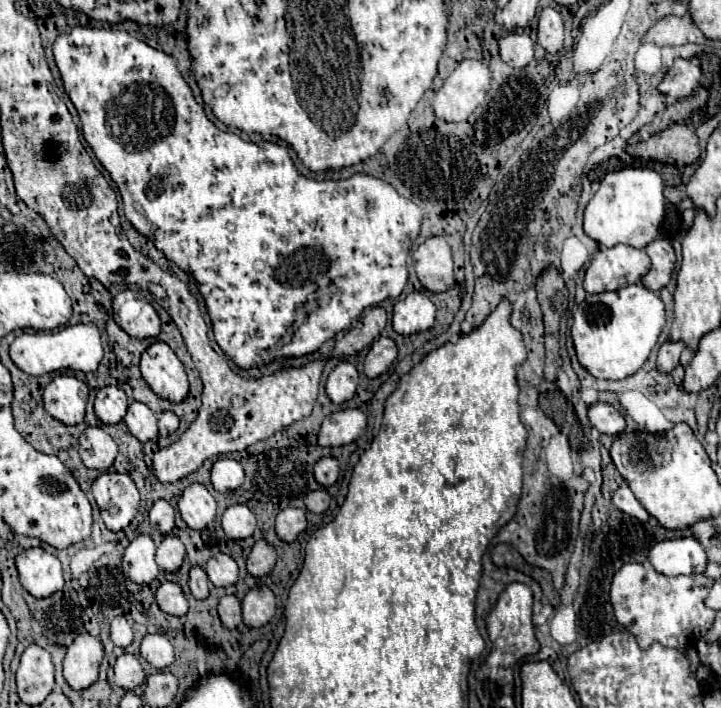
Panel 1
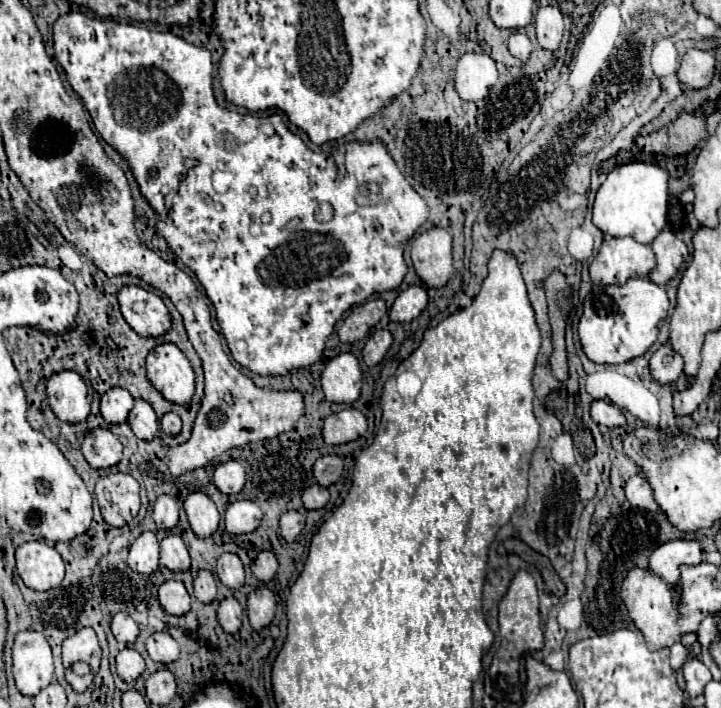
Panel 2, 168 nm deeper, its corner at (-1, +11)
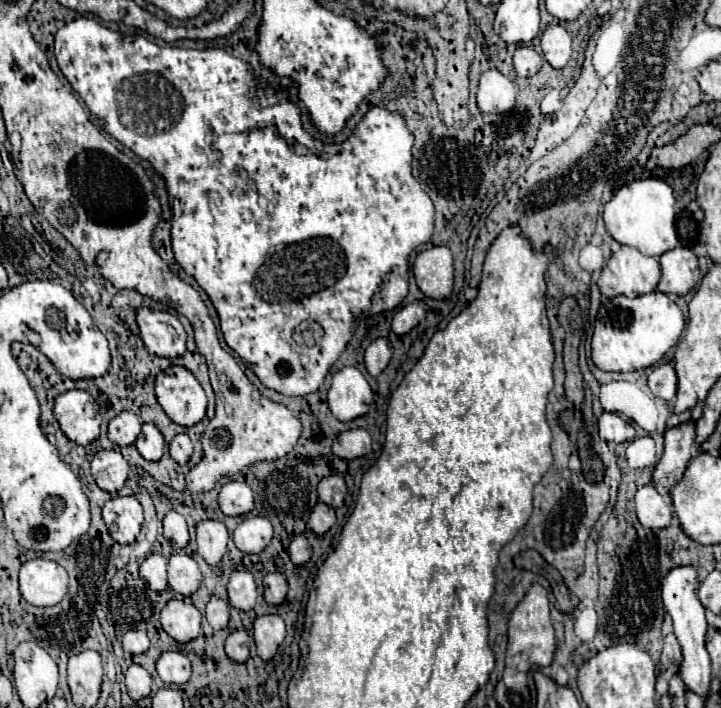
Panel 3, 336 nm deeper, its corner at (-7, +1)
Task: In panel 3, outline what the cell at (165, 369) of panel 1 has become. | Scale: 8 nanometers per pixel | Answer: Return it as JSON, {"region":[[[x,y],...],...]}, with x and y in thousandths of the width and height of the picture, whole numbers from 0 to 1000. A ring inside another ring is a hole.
{"region":[[[252,517],[216,531],[216,562],[247,602],[269,602],[286,588],[286,556],[269,528]]]}

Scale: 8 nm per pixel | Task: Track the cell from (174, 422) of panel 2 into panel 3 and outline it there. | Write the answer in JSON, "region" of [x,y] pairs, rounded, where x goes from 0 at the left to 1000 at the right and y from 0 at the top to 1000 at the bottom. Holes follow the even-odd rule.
{"region":[[[244,613],[233,633],[236,633],[236,644],[239,644],[250,658],[261,655],[261,650],[264,650],[264,644],[266,644],[266,638],[269,638],[261,613]]]}

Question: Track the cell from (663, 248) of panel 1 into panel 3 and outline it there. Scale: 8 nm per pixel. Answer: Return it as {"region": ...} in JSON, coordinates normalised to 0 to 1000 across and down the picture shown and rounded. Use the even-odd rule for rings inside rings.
{"region":[[[940,347],[915,362],[918,393],[913,410],[926,418],[949,418],[954,415],[965,398],[971,395],[968,364],[953,347]]]}

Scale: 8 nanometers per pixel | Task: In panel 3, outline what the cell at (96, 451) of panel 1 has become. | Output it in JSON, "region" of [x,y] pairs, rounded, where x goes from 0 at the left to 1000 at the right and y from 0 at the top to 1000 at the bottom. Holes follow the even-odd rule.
{"region":[[[139,636],[128,650],[128,672],[150,698],[161,698],[178,675],[178,653],[164,636]]]}

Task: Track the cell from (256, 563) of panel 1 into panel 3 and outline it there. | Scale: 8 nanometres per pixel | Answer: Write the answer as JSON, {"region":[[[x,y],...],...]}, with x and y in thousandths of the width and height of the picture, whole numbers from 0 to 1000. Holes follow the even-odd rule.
{"region":[[[388,808],[372,811],[366,816],[366,847],[372,853],[380,853],[380,856],[391,853],[397,847],[397,836],[399,836],[399,822]]]}

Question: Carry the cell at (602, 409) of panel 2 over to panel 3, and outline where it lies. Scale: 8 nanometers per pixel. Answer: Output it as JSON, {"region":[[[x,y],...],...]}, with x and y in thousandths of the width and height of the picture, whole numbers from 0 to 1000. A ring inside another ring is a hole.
{"region":[[[838,582],[829,593],[829,607],[832,607],[832,619],[840,621],[840,624],[852,624],[852,627],[860,627],[860,624],[871,624],[879,619],[882,607],[874,596],[863,593],[857,585],[852,582]]]}

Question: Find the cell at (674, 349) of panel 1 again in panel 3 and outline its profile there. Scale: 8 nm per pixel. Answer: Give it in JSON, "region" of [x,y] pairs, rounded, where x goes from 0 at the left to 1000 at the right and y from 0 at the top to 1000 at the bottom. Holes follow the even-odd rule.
{"region":[[[918,514],[910,517],[902,528],[899,528],[899,545],[904,551],[907,559],[929,568],[938,559],[938,548],[940,548],[940,537],[938,537],[938,525],[932,520],[932,514]]]}

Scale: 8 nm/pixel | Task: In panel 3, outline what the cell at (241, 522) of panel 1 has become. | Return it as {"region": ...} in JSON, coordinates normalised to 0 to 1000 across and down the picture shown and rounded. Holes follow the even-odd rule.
{"region":[[[347,729],[338,732],[338,737],[325,749],[325,766],[327,774],[341,782],[361,782],[377,763],[377,740],[372,732],[363,729]]]}

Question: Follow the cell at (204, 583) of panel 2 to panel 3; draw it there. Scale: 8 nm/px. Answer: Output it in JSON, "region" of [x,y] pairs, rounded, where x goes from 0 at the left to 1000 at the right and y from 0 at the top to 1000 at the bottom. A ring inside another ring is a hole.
{"region":[[[294,845],[286,856],[286,876],[297,890],[311,890],[319,879],[319,853],[305,845]]]}

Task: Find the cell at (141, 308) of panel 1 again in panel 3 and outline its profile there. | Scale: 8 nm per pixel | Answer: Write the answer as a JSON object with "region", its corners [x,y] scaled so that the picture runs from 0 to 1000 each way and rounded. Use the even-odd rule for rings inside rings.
{"region":[[[194,435],[189,444],[194,477],[208,500],[225,506],[244,506],[258,497],[258,469],[244,446],[236,441],[211,441]]]}

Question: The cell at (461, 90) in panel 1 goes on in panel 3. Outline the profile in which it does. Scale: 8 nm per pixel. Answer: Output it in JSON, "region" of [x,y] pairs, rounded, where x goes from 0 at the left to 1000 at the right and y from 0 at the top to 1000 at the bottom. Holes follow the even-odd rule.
{"region":[[[674,99],[666,107],[663,121],[663,153],[671,161],[702,161],[713,153],[718,124],[691,99]]]}

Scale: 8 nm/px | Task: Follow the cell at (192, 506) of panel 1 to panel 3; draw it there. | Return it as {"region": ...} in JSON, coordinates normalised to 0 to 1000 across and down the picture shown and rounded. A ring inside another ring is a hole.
{"region":[[[283,734],[272,743],[272,768],[275,782],[291,797],[305,797],[308,785],[313,782],[313,766],[316,766],[316,749],[308,737],[300,734]]]}

